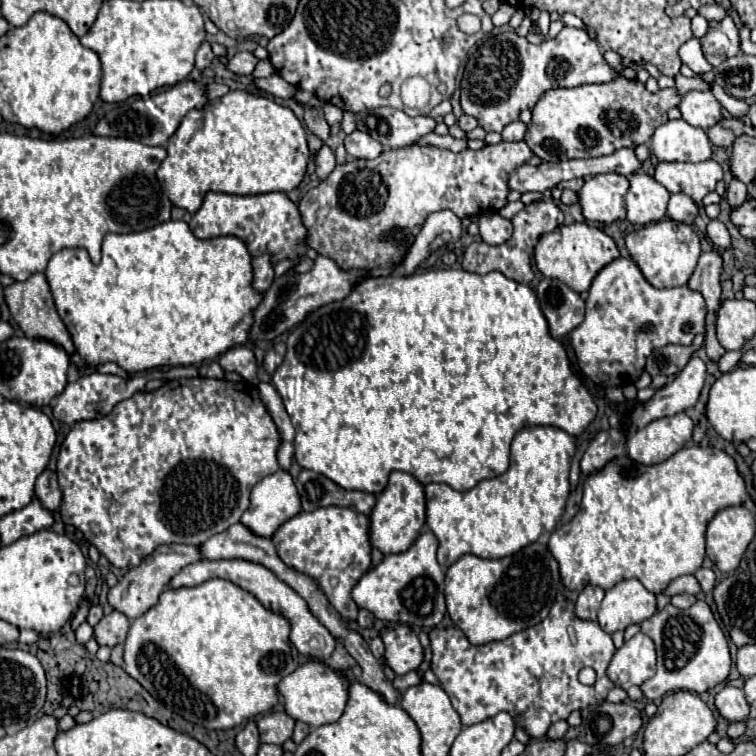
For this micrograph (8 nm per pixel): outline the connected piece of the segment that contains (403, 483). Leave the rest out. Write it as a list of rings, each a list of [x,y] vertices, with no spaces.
[[[391,472],[387,488],[377,496],[371,512],[371,542],[383,554],[399,554],[415,542],[415,534],[425,526],[425,488],[407,472]]]

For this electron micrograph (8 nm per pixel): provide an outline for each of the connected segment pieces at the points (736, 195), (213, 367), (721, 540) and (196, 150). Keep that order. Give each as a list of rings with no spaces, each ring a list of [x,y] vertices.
[[[733,178],[733,182],[731,182],[729,188],[727,188],[727,200],[729,200],[731,210],[733,210],[735,206],[741,206],[747,198],[749,198],[749,194],[747,194],[747,186],[745,186],[743,182],[739,182],[739,180]]]
[[[213,361],[211,363],[203,364],[199,367],[199,374],[203,377],[223,379],[224,373],[218,362]]]
[[[745,506],[723,508],[707,526],[707,558],[721,572],[733,572],[753,536],[755,516]]]
[[[231,90],[229,94],[209,100],[203,110],[189,110],[181,120],[177,132],[169,138],[167,158],[157,170],[163,192],[169,200],[195,214],[207,192],[225,192],[225,194],[267,194],[267,192],[291,192],[295,190],[307,168],[309,150],[307,134],[295,114],[277,104],[273,98],[253,96],[247,90]]]

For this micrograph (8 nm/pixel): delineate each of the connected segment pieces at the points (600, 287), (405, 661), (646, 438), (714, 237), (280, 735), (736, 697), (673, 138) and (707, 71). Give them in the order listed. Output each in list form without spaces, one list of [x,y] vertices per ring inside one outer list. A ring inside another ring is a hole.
[[[613,260],[607,264],[593,280],[587,298],[587,314],[585,320],[571,332],[571,344],[577,354],[577,364],[585,376],[589,376],[595,384],[607,386],[627,386],[635,384],[645,368],[645,358],[653,352],[653,348],[661,348],[667,344],[683,344],[691,346],[697,334],[705,334],[705,316],[707,306],[699,292],[689,290],[687,286],[677,288],[653,288],[645,276],[641,274],[639,266],[633,260]],[[689,322],[691,332],[683,332],[681,326]]]
[[[407,624],[387,626],[381,630],[381,640],[385,642],[385,662],[395,674],[401,676],[421,666],[423,646]]]
[[[685,412],[659,418],[627,438],[627,454],[639,464],[653,466],[681,450],[691,434],[693,420]]]
[[[711,220],[711,222],[707,224],[707,236],[711,238],[711,242],[713,242],[719,250],[729,248],[729,244],[731,244],[731,236],[729,236],[729,232],[727,232],[727,228],[725,228],[725,224],[723,224],[721,220]]]
[[[283,710],[269,712],[257,722],[263,744],[283,744],[285,740],[291,738],[293,726],[295,726],[295,720]]]
[[[729,684],[717,692],[715,706],[721,712],[721,716],[727,718],[729,722],[747,720],[747,716],[749,716],[749,704],[745,700],[743,690],[729,686]]]
[[[669,120],[659,126],[651,138],[653,154],[661,162],[703,162],[711,158],[711,140],[707,138],[703,128],[695,128],[685,120]]]
[[[691,38],[685,42],[679,50],[681,61],[685,63],[695,74],[701,76],[706,82],[710,83],[715,79],[713,67],[708,63],[701,50],[701,44],[697,38]]]

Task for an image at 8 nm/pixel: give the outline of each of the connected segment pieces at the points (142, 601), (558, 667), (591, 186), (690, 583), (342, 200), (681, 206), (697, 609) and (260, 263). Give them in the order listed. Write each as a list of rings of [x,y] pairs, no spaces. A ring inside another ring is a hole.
[[[163,544],[157,546],[147,558],[143,558],[143,562],[135,568],[129,568],[127,574],[117,582],[117,586],[113,586],[107,594],[109,604],[123,612],[129,620],[139,618],[143,612],[147,612],[151,606],[157,604],[159,594],[167,588],[169,580],[183,570],[183,566],[189,566],[191,562],[199,562],[203,558],[201,554],[201,546],[191,546],[191,544]]]
[[[557,602],[549,610],[549,616],[543,622],[523,632],[517,632],[501,642],[487,642],[487,644],[475,646],[467,640],[467,636],[459,628],[433,628],[429,632],[429,640],[431,640],[431,650],[433,650],[431,670],[437,674],[441,688],[449,694],[453,708],[461,716],[463,726],[483,722],[499,712],[509,712],[517,720],[517,724],[525,728],[529,736],[543,738],[553,722],[567,720],[567,716],[573,710],[581,710],[591,704],[603,702],[607,692],[615,686],[607,678],[607,666],[615,654],[613,640],[607,632],[601,630],[597,622],[579,620],[575,616],[573,602]],[[585,666],[591,666],[597,672],[595,686],[583,686],[577,680],[579,670]]]
[[[597,174],[585,180],[579,190],[579,204],[583,216],[589,222],[615,222],[623,220],[627,214],[625,194],[629,190],[629,180],[621,174]]]
[[[679,576],[679,578],[675,578],[675,580],[663,590],[663,594],[669,596],[669,598],[673,598],[675,594],[683,594],[683,592],[687,592],[687,594],[699,594],[699,592],[701,592],[699,582],[695,580],[695,576]]]
[[[525,142],[487,144],[483,150],[463,150],[459,154],[433,148],[409,146],[385,150],[373,160],[349,160],[337,166],[319,186],[311,188],[299,202],[301,222],[307,228],[305,244],[323,256],[333,258],[341,268],[369,268],[371,276],[387,276],[401,262],[407,248],[419,234],[425,218],[437,210],[451,210],[459,218],[499,212],[507,204],[509,174],[525,164],[533,152]]]
[[[671,194],[671,200],[667,204],[667,216],[685,224],[693,224],[697,218],[699,208],[687,194]]]
[[[697,600],[687,610],[667,604],[659,614],[641,622],[641,632],[647,634],[657,646],[657,674],[641,684],[647,700],[661,700],[665,694],[675,690],[703,694],[727,680],[731,668],[729,644],[711,608],[703,600]]]
[[[265,252],[265,254],[257,256],[257,258],[253,258],[253,272],[255,272],[255,276],[253,276],[253,286],[255,286],[257,290],[265,292],[265,290],[271,286],[273,276],[275,276],[275,272],[273,272],[273,262],[271,262],[271,254]]]

